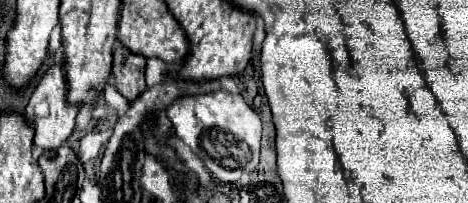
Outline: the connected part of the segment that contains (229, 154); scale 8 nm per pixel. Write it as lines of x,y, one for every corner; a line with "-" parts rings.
215,90
207,94
183,96
183,98
177,98
167,108
167,118
173,124
175,136
181,138
221,182
237,184
243,178
243,174
249,174
257,168
259,142
261,142
261,118
243,100
241,94

